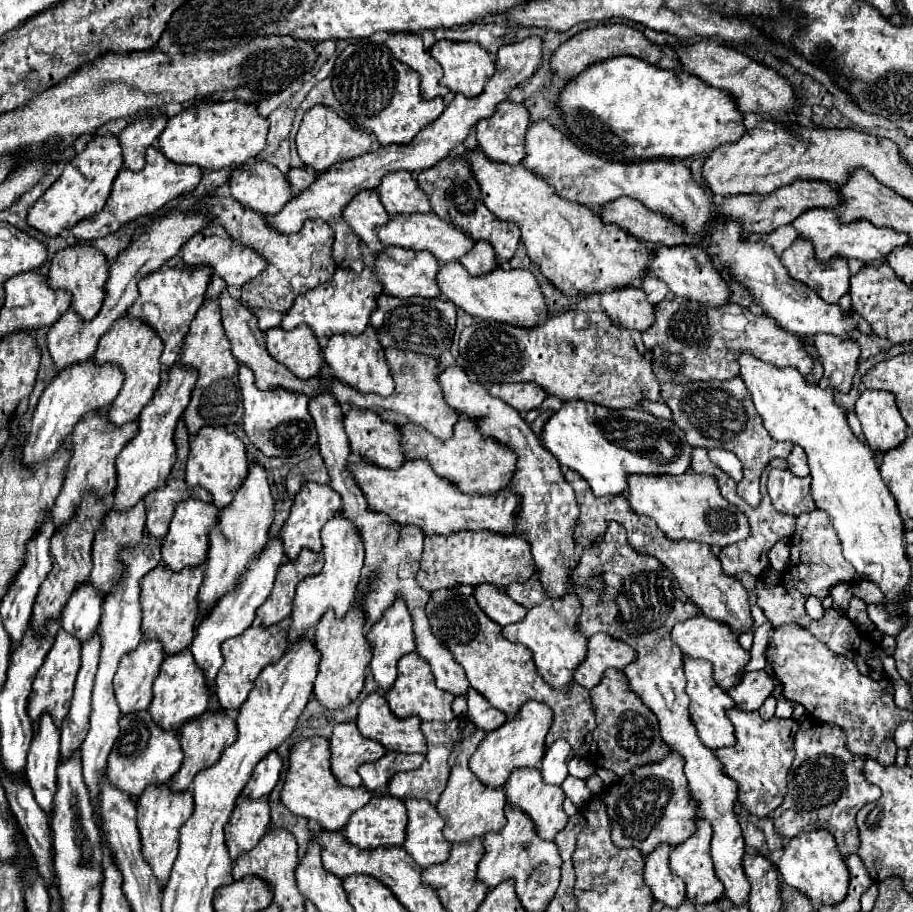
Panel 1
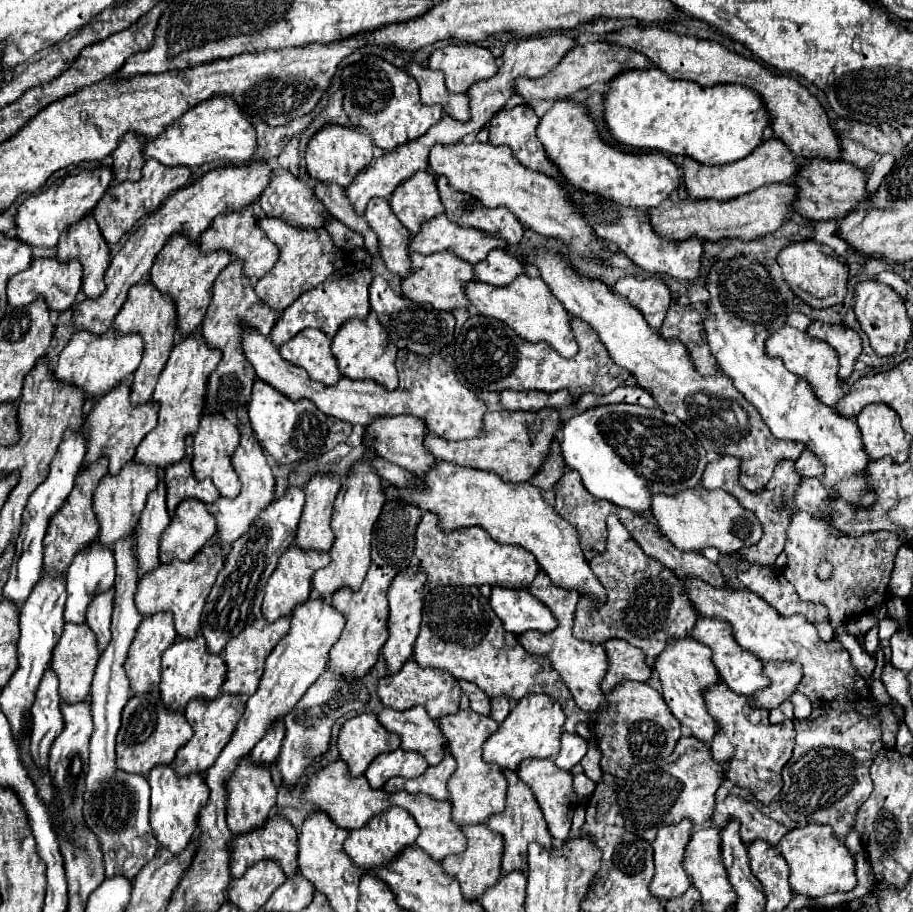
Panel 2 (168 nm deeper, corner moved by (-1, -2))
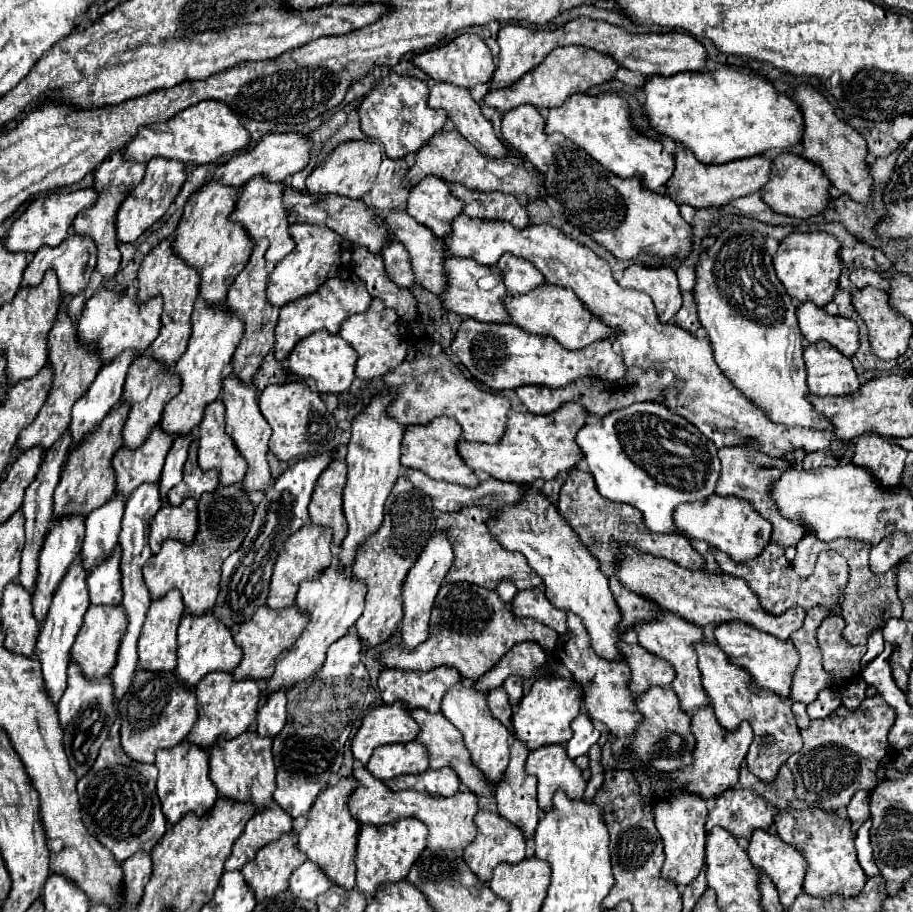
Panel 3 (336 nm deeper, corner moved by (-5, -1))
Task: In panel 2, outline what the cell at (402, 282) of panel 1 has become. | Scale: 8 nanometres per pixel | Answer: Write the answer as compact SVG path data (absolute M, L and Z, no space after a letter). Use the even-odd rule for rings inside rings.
M440 251L432 255L410 253L410 271L412 273L408 277L402 277L402 283L400 283L404 297L418 301L418 303L430 303L436 309L444 309L444 311L454 311L458 307L470 307L464 295L466 283L474 279L472 267L468 261L462 261L448 251Z

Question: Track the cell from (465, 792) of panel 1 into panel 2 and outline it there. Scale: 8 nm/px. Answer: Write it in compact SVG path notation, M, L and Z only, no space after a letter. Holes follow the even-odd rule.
M472 709L458 711L456 715L446 715L440 719L440 729L448 739L448 747L452 757L456 759L456 771L448 779L450 803L452 803L452 821L456 825L478 825L484 823L488 817L498 815L504 811L506 803L506 777L504 773L482 761L482 743L498 729L498 723L474 713Z

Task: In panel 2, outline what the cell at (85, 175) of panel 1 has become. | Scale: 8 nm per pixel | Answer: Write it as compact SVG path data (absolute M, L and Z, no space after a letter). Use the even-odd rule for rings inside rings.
M96 167L90 171L90 175L66 175L56 179L46 191L28 197L20 207L16 215L16 237L32 247L56 247L60 235L78 223L82 217L86 217L102 199L106 189L112 181L112 169L110 167Z

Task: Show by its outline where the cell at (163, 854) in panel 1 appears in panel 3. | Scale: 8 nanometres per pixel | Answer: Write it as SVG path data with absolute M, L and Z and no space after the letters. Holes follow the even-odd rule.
M180 742L174 748L158 750L156 766L160 770L158 796L162 802L162 812L170 824L176 824L186 812L196 812L198 816L202 816L214 806L218 798L218 790L210 782L210 776L208 776L208 752L206 750L194 750L190 742Z

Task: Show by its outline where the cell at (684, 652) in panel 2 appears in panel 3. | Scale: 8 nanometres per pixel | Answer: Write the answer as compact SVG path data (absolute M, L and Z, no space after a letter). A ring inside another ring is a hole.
M658 610L658 614L654 616L652 622L638 622L634 632L638 636L638 644L640 646L650 650L658 658L666 658L674 666L676 678L672 682L672 688L674 688L674 692L680 698L682 710L692 716L700 706L706 706L708 704L708 694L706 694L706 690L702 688L702 682L700 682L698 658L696 658L696 650L694 650L694 642L702 642L704 640L702 630L698 626L686 622L684 618L678 618L678 614L674 614L674 612Z

